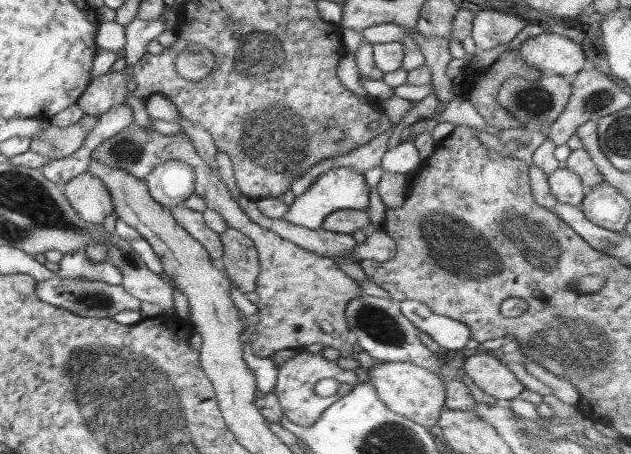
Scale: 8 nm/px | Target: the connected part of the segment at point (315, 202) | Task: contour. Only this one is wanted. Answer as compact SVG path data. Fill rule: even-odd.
M336 167L326 171L313 181L313 185L303 195L299 195L293 201L282 218L289 223L302 225L307 229L321 229L323 220L337 209L347 208L366 211L369 207L370 189L367 186L364 174L365 172L360 173L354 167Z

